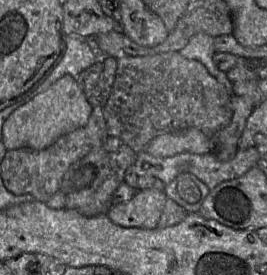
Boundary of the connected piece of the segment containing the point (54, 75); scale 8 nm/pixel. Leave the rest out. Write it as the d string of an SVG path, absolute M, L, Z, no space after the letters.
M67 36L63 55L44 83L37 88L37 93L47 90L64 75L71 75L76 79L83 70L98 60L84 38Z

